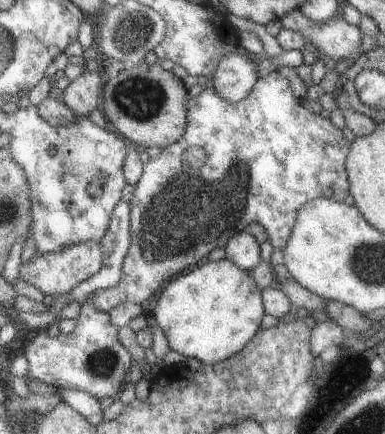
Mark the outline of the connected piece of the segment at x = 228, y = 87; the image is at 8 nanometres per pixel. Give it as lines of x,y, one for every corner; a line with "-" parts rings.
238,53
225,54
217,62
215,69
210,75
213,91
222,99
235,103
242,100
253,87
255,83
256,73
261,64
254,61
255,55
244,56

